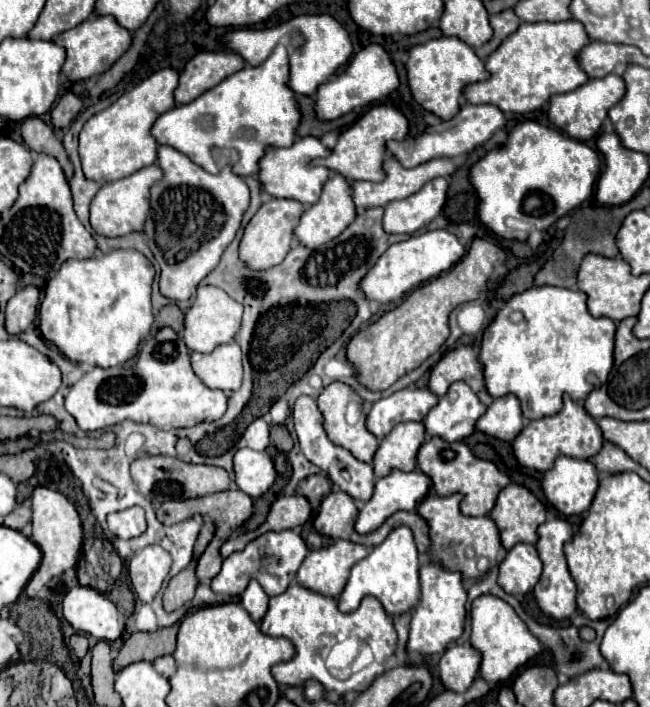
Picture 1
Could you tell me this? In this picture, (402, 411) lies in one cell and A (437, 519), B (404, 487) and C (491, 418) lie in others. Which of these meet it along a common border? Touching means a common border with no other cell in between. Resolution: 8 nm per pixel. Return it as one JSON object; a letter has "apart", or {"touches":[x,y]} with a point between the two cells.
{"A":"apart","B":"apart","C":"apart"}

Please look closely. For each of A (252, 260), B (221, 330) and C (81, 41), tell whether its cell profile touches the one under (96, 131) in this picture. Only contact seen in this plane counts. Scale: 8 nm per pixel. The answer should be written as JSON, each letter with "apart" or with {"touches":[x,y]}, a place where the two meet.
{"A":"apart","B":"apart","C":"apart"}

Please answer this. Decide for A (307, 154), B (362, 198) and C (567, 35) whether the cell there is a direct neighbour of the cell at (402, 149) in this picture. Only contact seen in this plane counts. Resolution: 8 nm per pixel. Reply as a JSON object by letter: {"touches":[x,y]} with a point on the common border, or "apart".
{"A":"apart","B":{"touches":[420,163]},"C":{"touches":[487,103]}}

